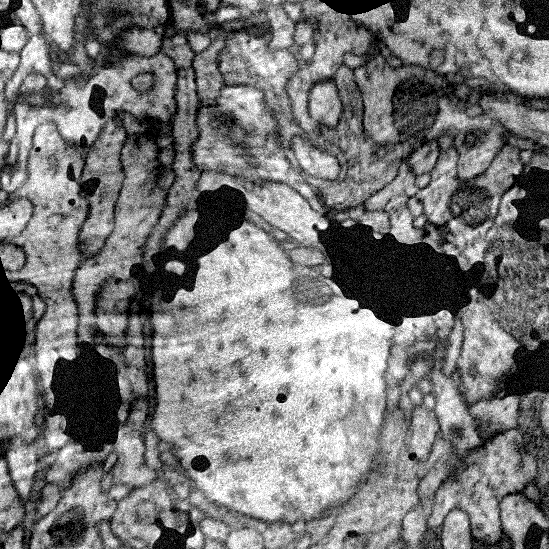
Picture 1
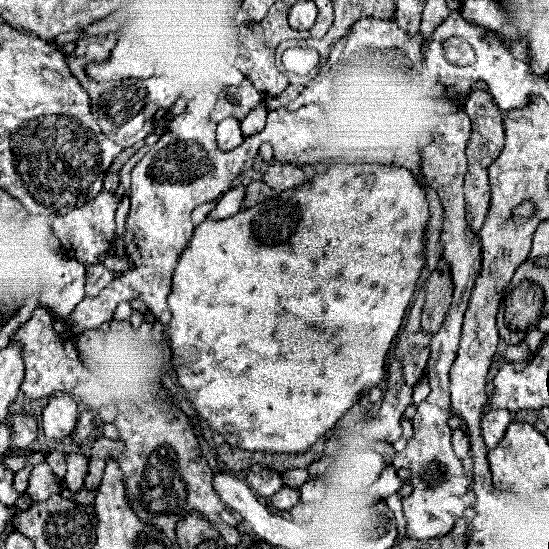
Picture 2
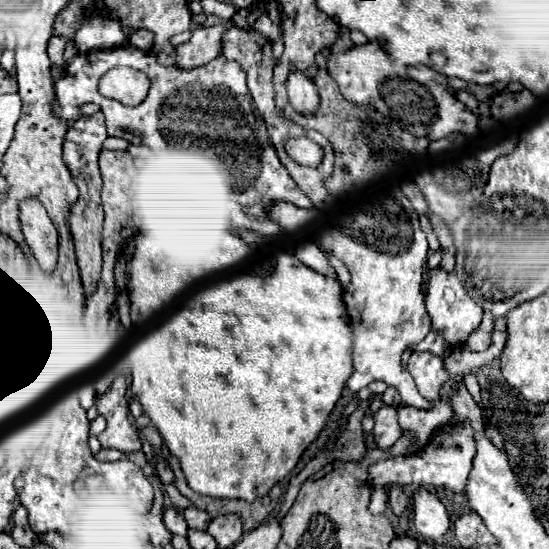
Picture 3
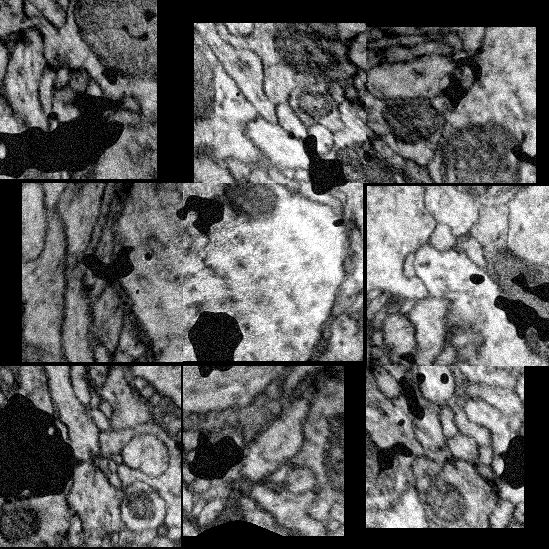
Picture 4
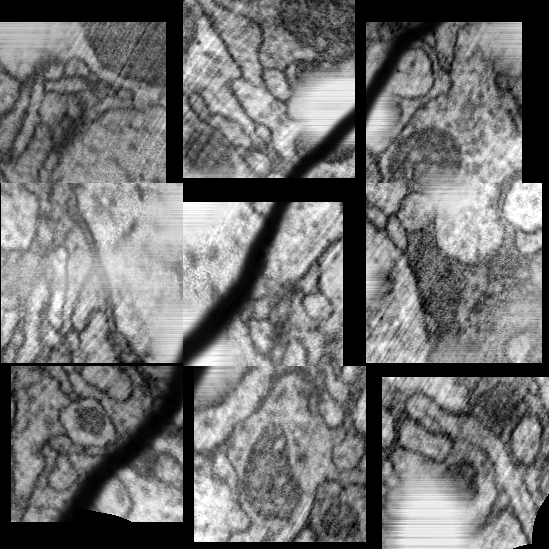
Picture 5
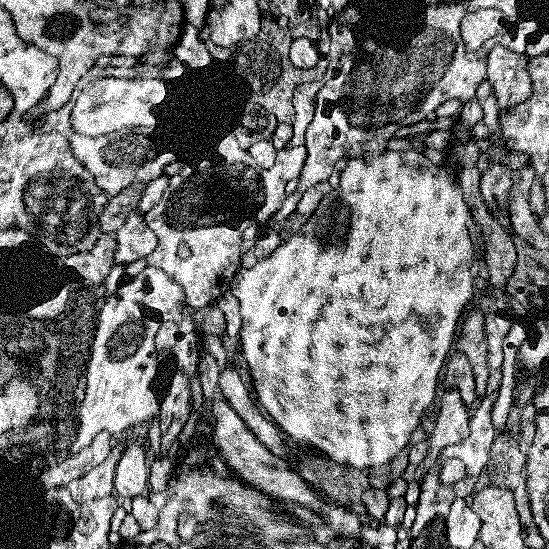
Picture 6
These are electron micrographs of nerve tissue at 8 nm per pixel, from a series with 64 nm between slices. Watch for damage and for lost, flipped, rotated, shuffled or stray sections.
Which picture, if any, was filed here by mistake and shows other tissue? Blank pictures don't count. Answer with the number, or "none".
none

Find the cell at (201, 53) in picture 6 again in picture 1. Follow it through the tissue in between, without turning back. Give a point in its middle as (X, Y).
(426, 158)

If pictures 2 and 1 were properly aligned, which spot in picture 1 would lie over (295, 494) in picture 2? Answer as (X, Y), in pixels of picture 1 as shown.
(207, 543)

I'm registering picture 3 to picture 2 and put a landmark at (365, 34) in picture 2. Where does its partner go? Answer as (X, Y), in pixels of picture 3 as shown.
(229, 94)

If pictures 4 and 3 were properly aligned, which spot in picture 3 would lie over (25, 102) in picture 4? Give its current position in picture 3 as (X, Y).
(81, 154)

